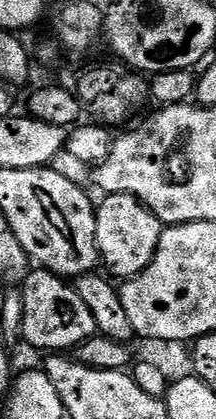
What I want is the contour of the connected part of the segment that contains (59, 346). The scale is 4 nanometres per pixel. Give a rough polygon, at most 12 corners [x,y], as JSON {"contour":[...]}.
{"contour":[[35,268],[22,282],[22,337],[71,352],[96,337],[70,281]]}

